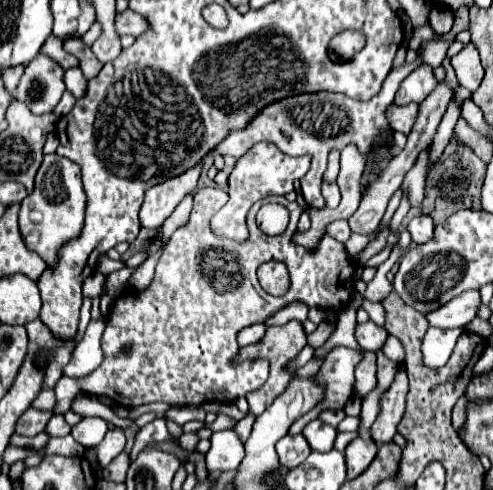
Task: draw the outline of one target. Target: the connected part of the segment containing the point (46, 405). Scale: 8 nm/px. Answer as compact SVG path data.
M42 389L42 391L38 393L38 397L32 401L32 407L34 407L34 409L40 409L40 411L50 411L54 403L56 403L54 391L50 391L50 389Z

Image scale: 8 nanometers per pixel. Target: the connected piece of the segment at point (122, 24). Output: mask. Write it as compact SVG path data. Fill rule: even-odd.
M126 9L122 13L116 13L114 27L116 27L116 33L120 37L122 35L134 35L134 37L138 37L140 33L144 33L144 29L148 25L146 25L146 21L138 13L134 13L132 9Z

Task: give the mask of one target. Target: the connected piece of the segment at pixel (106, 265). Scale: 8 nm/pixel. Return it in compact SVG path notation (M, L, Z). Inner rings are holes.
M103 255L98 259L98 271L104 275L108 275L113 271L120 270L125 267L123 261L114 261L107 255Z

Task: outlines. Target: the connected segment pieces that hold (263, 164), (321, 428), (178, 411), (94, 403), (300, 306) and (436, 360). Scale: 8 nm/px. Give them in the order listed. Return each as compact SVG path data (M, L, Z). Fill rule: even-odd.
M262 141L256 143L248 153L244 153L228 179L230 185L230 201L212 217L212 231L220 237L228 237L228 239L236 239L236 241L244 241L248 237L248 229L246 229L246 215L250 211L250 207L258 201L264 199L268 195L286 195L294 189L294 181L298 181L306 171L310 169L310 157L288 157L284 155L280 149L276 149L276 145Z
M320 419L310 421L310 423L304 427L304 431L302 431L302 435L304 435L306 441L310 443L312 451L320 451L320 453L326 453L326 451L330 451L330 449L334 447L336 433L338 433L338 431L336 431L334 427L322 423Z
M170 407L166 413L164 413L166 419L172 419L174 423L178 425L184 425L186 421L204 421L206 417L206 411L202 407Z
M78 394L72 401L71 410L83 417L102 417L111 425L116 425L120 429L130 427L134 421L132 419L122 419L118 417L112 408L99 402L98 398L88 394Z
M292 303L292 305L280 309L278 313L274 313L272 317L268 317L268 319L264 321L264 325L266 325L266 327L270 327L270 325L284 325L284 323L288 323L288 321L292 321L292 319L304 323L304 321L308 319L308 307L306 307L304 303Z
M430 327L422 339L422 363L424 363L424 367L436 369L436 367L446 365L460 333L462 333L462 329L452 329L452 331L446 329L444 331L444 329Z

